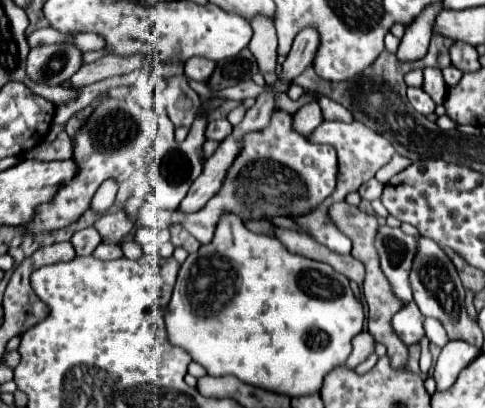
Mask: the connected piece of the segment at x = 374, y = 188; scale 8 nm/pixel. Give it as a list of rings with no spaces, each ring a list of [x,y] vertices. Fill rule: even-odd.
[[[369,179],[369,183],[363,183],[359,187],[359,195],[367,201],[375,201],[381,197],[381,191],[383,191],[383,185],[377,181],[377,179]]]

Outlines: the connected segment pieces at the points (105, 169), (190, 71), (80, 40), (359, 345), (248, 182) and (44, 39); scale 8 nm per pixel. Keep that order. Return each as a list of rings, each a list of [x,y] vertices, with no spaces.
[[[111,97],[101,99],[101,105],[93,111],[83,129],[77,133],[73,145],[73,159],[79,165],[77,177],[69,181],[51,203],[41,205],[37,209],[35,219],[25,227],[29,231],[53,231],[73,223],[89,207],[93,193],[105,179],[115,177],[117,181],[125,181],[137,167],[145,163],[145,157],[151,151],[155,135],[157,135],[157,115],[151,105],[139,107],[133,101],[119,101]]]
[[[193,57],[185,63],[185,73],[195,81],[207,81],[209,75],[213,75],[213,71],[215,71],[215,63],[203,57]]]
[[[79,33],[73,45],[77,45],[81,51],[99,51],[103,47],[103,39],[99,35],[95,37],[91,33]]]
[[[363,331],[363,333],[359,333],[353,339],[353,351],[347,357],[347,361],[345,361],[345,367],[355,369],[355,365],[359,365],[361,361],[365,361],[369,353],[373,353],[373,337],[367,331]]]
[[[283,109],[273,111],[267,127],[245,133],[239,145],[239,155],[227,169],[221,189],[201,211],[191,215],[169,213],[169,223],[181,223],[199,243],[213,239],[213,231],[225,213],[233,213],[241,221],[303,217],[317,209],[337,187],[337,155],[333,147],[309,143],[309,137],[295,131],[293,115]]]
[[[45,27],[45,29],[35,29],[33,33],[27,35],[27,43],[29,47],[37,47],[37,45],[51,45],[51,43],[63,43],[63,33]]]

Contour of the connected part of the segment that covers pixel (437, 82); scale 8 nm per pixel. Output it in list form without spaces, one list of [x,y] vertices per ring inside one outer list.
[[[425,69],[423,75],[425,75],[425,83],[423,83],[425,93],[435,101],[435,105],[443,105],[445,95],[447,95],[447,85],[443,81],[441,71],[439,69]]]

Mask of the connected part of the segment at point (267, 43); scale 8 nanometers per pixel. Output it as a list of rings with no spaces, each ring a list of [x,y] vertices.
[[[255,19],[253,23],[253,39],[249,43],[251,53],[259,63],[259,71],[273,73],[277,67],[277,33],[273,25],[265,19]]]

